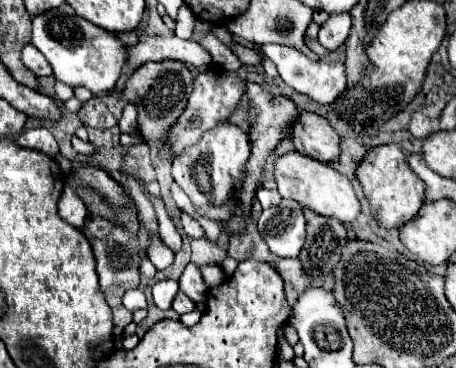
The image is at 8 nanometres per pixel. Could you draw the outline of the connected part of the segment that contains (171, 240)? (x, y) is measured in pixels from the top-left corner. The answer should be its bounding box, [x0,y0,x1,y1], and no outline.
[135,178,181,252]

